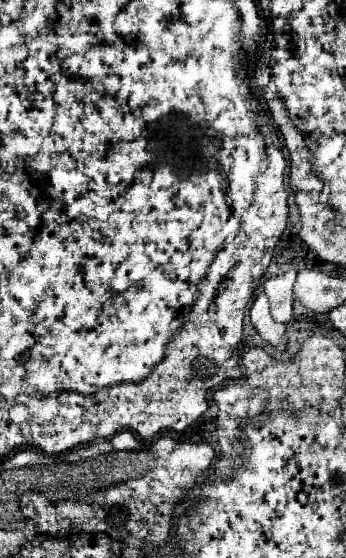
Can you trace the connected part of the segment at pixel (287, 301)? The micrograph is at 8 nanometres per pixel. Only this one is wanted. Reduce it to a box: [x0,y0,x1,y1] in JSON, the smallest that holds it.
[264,271,296,323]

